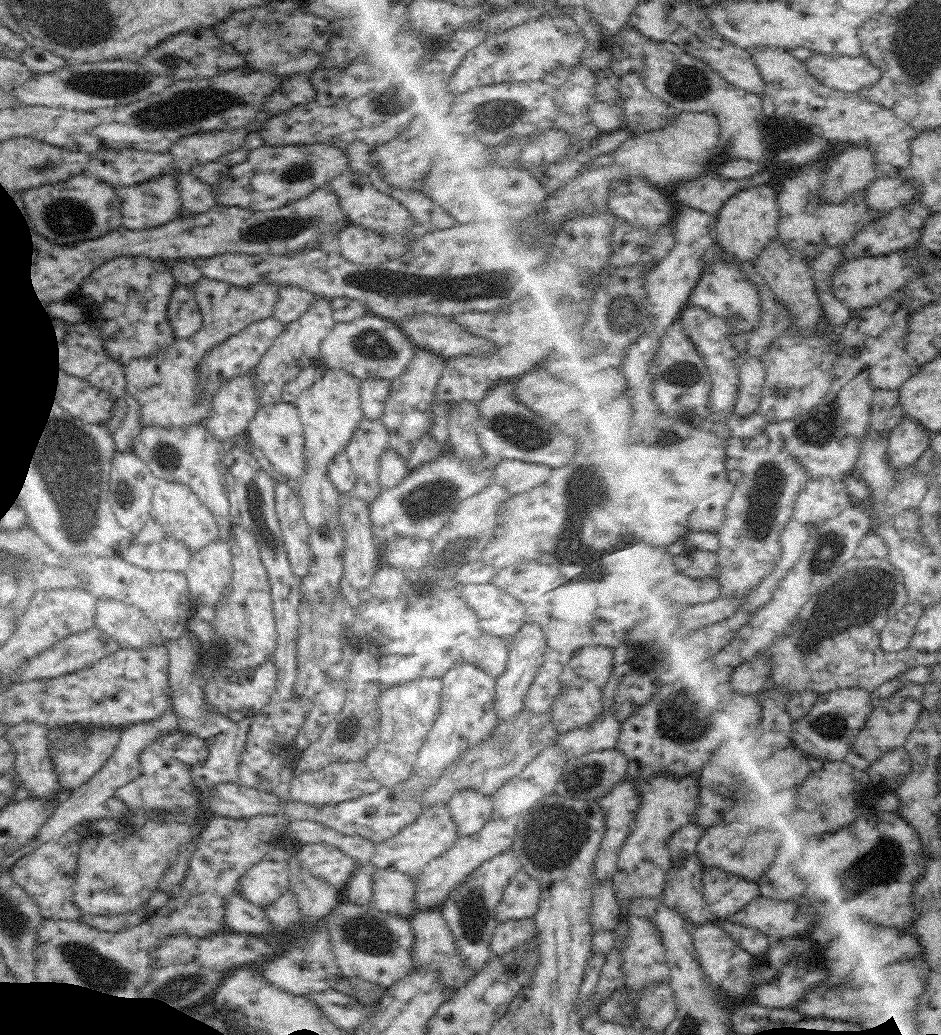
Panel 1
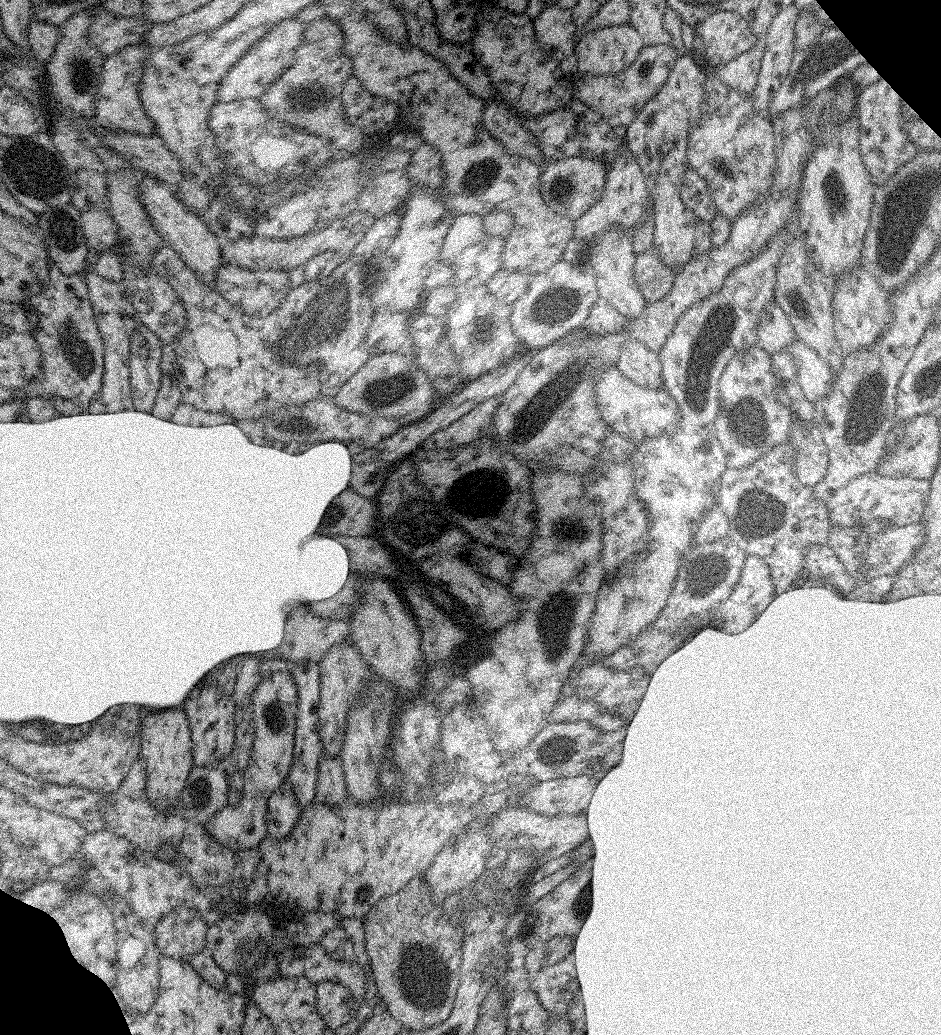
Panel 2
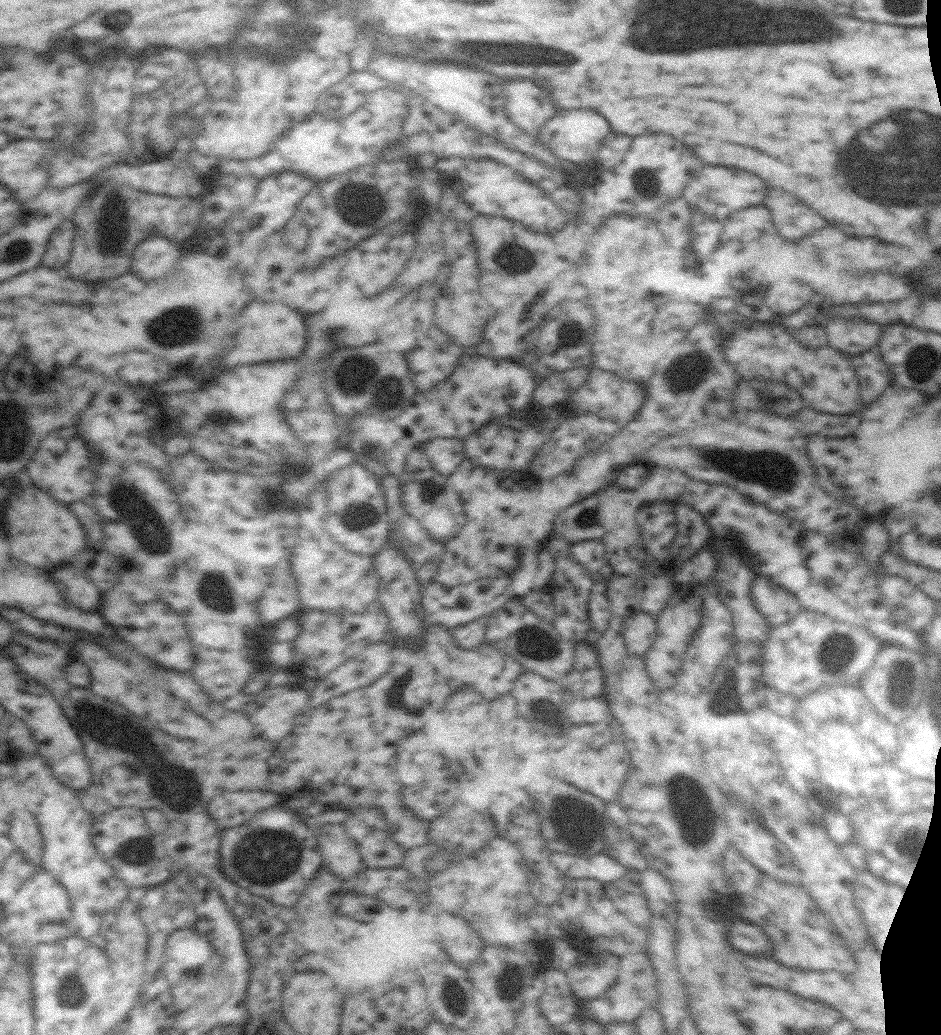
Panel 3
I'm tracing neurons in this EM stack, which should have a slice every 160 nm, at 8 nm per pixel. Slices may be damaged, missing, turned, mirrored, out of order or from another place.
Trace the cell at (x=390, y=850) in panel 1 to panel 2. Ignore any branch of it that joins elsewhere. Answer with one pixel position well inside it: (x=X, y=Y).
(x=119, y=110)

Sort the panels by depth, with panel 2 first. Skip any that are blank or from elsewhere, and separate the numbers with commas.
2, 1, 3

